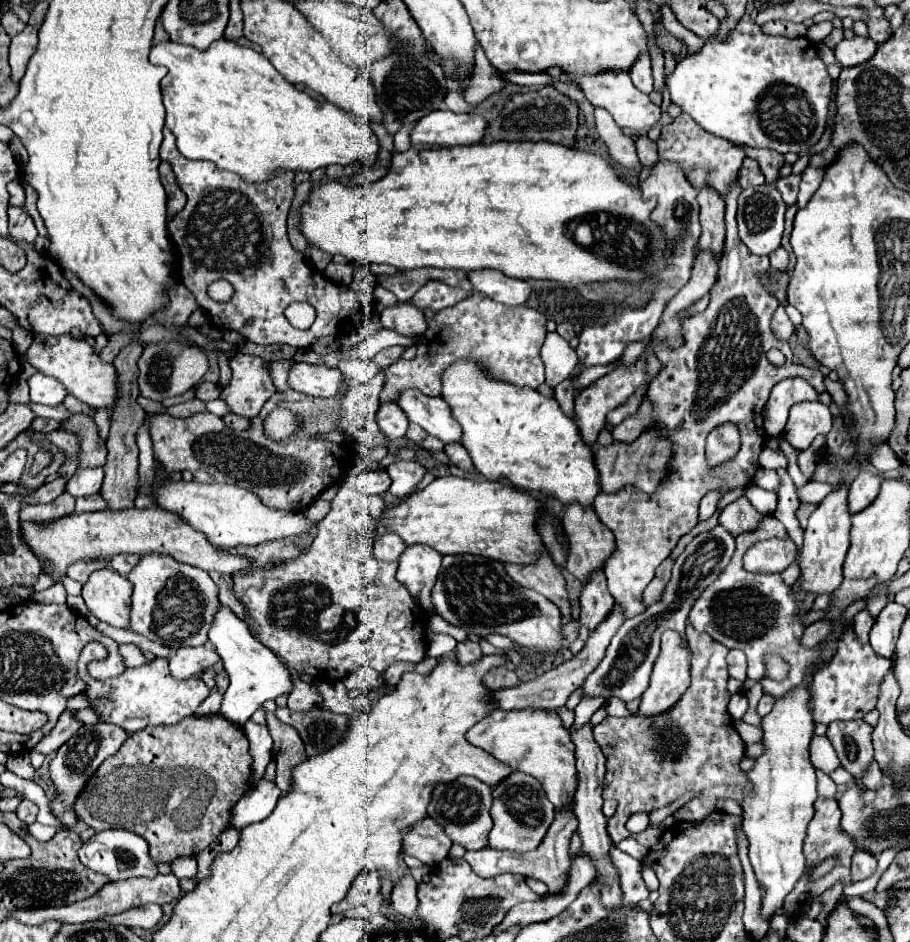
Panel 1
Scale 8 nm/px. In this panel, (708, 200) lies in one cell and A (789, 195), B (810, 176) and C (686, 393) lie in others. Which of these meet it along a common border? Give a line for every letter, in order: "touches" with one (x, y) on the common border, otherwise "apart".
A: apart
B: apart
C: touches (725, 228)

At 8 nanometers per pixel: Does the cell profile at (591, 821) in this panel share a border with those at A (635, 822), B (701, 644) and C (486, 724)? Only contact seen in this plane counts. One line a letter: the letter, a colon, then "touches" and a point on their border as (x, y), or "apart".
A: apart
B: touches (605, 761)
C: touches (575, 766)

